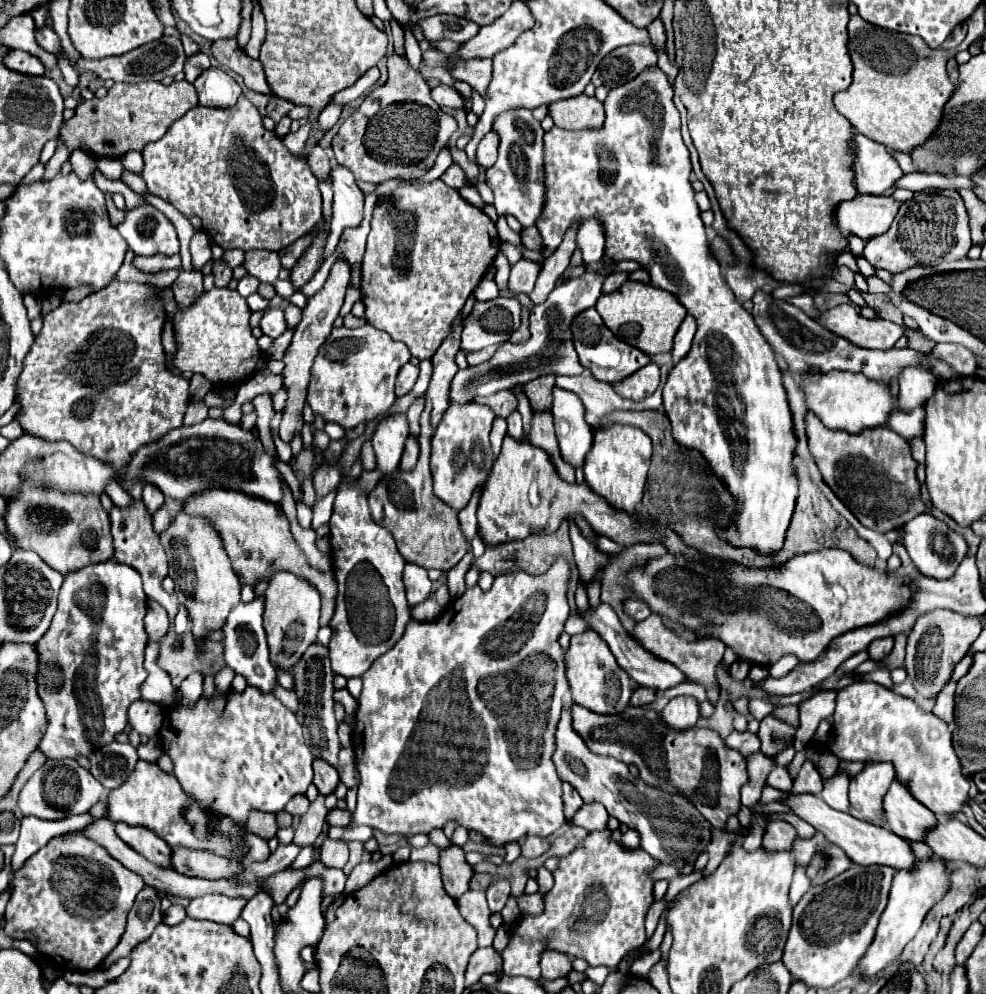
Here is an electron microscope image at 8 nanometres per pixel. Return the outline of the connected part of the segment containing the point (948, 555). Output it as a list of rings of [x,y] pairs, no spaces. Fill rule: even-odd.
[[[921,512],[919,516],[915,516],[907,524],[903,524],[903,528],[899,528],[899,534],[901,534],[901,544],[909,552],[915,568],[925,576],[933,576],[933,578],[949,578],[949,576],[953,576],[959,562],[967,554],[965,538],[961,534],[953,532],[945,522],[937,520],[929,512]]]

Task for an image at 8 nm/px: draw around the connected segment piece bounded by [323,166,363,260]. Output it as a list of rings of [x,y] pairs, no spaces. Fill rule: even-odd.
[[[335,166],[329,172],[329,176],[335,198],[333,198],[333,216],[329,226],[331,232],[323,250],[323,260],[327,260],[333,254],[343,230],[349,226],[359,226],[363,220],[363,192],[359,190],[351,170]]]

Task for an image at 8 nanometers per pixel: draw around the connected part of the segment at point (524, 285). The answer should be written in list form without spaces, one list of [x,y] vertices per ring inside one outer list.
[[[519,260],[517,264],[511,266],[511,276],[509,276],[509,290],[513,296],[519,294],[529,294],[531,288],[535,286],[535,280],[539,276],[539,266],[531,260]]]

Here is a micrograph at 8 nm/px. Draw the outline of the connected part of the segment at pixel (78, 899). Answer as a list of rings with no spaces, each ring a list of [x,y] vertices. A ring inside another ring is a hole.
[[[55,836],[43,846],[19,872],[13,876],[13,894],[5,910],[5,932],[11,938],[25,938],[37,944],[41,954],[49,956],[63,968],[71,970],[93,970],[105,960],[105,956],[117,946],[121,934],[125,932],[125,920],[135,902],[137,894],[143,890],[145,882],[139,874],[125,868],[99,844],[83,836]]]

